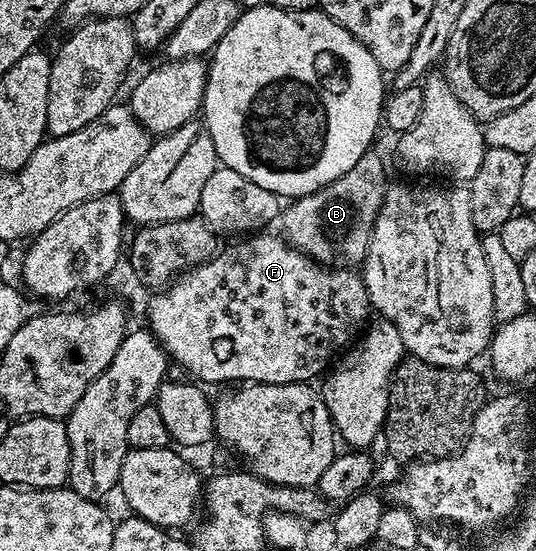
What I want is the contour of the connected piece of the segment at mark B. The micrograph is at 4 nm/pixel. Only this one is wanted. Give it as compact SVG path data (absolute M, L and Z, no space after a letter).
M375 152L366 153L362 156L362 160L358 160L358 164L354 164L354 168L350 168L350 172L346 172L338 180L326 184L313 194L304 194L301 198L289 201L278 218L278 225L284 229L282 237L289 246L300 250L306 257L318 263L331 264L336 268L355 267L363 263L368 251L374 220L382 206L385 189L383 160Z

